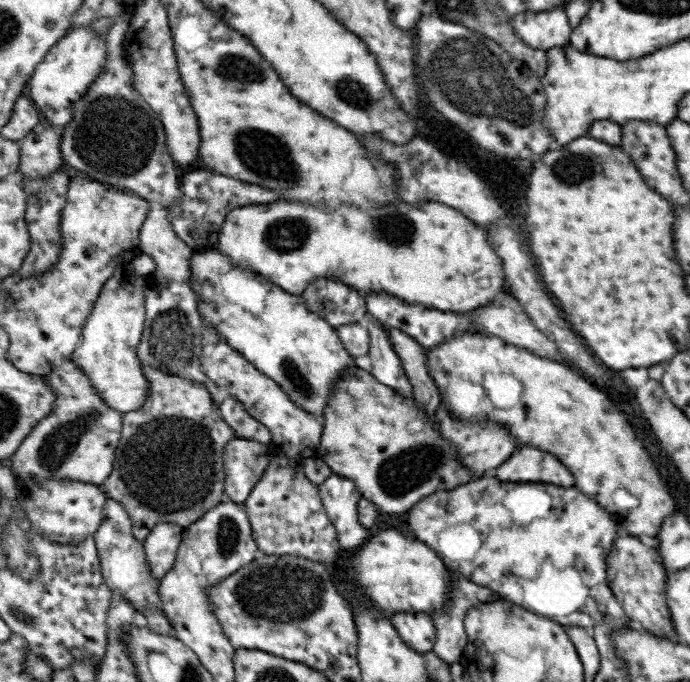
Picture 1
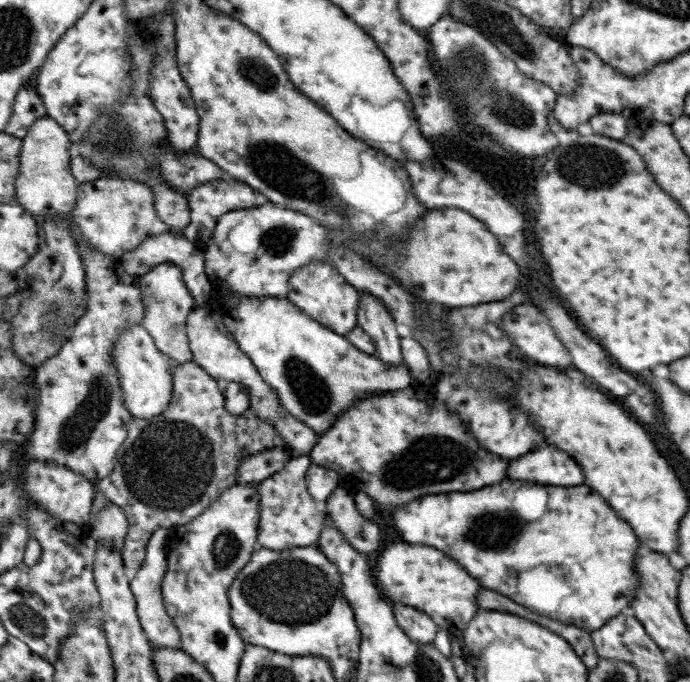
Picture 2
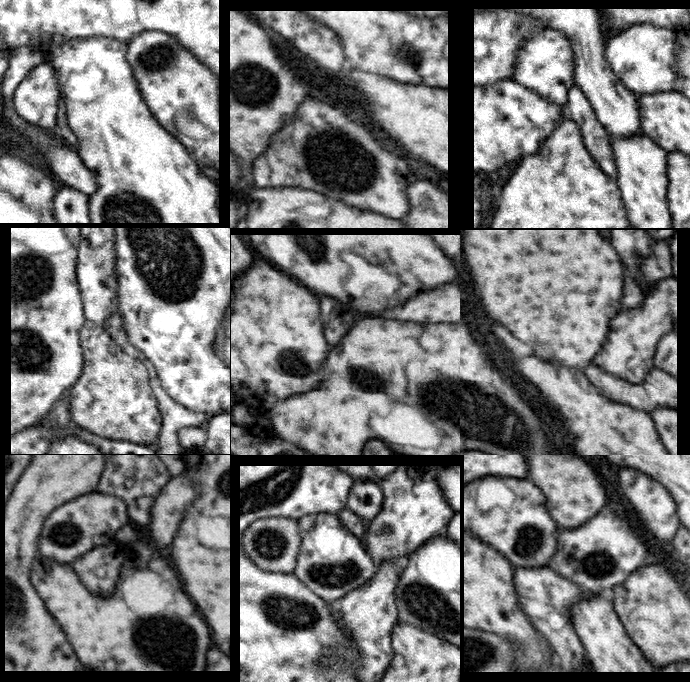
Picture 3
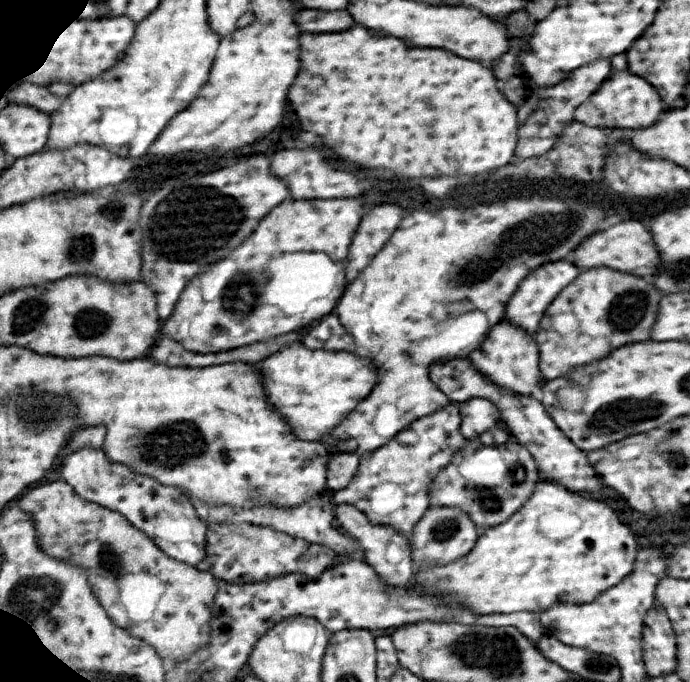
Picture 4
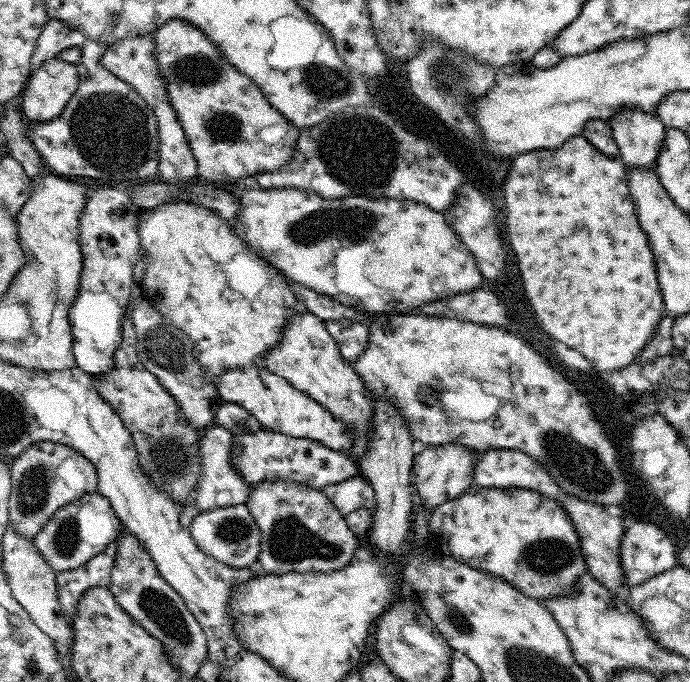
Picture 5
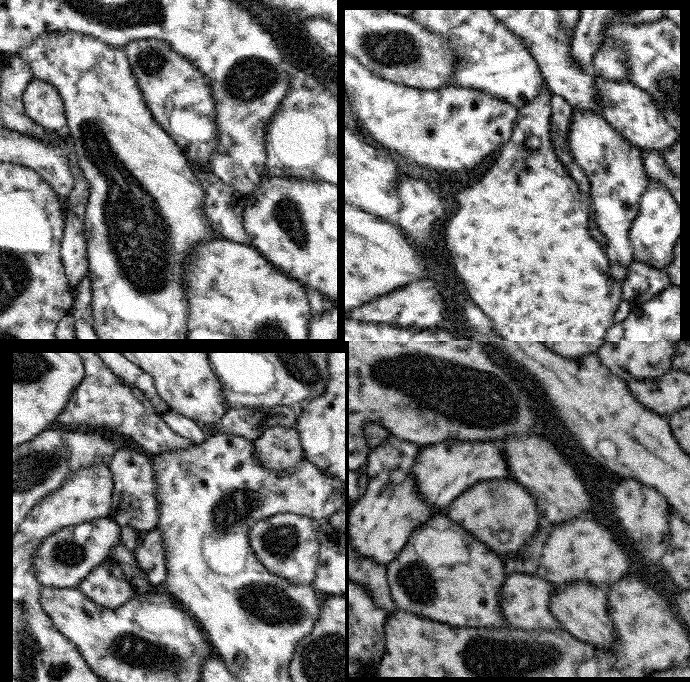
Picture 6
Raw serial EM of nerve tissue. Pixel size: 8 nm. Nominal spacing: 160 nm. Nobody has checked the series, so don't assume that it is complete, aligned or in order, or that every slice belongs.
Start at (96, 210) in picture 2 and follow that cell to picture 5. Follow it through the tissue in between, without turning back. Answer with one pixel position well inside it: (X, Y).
(41, 339)

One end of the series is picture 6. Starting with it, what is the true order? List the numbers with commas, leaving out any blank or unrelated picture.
6, 3, 4, 5, 1, 2

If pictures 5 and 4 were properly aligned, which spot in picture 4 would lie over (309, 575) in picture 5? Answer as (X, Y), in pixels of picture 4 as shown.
(515, 505)

